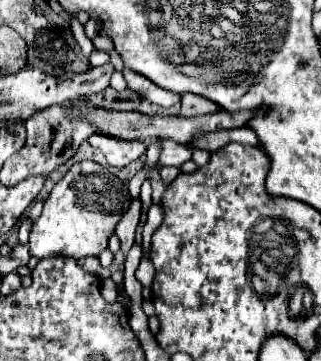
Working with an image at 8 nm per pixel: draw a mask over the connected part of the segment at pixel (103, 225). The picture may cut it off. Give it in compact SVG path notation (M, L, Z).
M96 161L74 163L68 173L54 185L50 197L44 201L42 215L34 221L30 231L30 255L44 259L50 255L66 255L74 259L98 257L108 247L118 221L128 211L132 197L128 187L106 167Z

